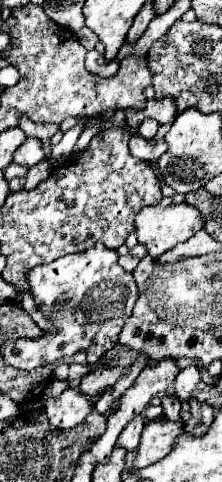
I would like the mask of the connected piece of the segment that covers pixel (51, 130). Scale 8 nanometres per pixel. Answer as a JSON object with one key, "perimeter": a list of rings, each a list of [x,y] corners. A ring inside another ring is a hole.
{"perimeter":[[[25,114],[19,116],[19,126],[25,130],[27,136],[33,136],[33,138],[39,138],[45,146],[45,160],[49,160],[51,156],[51,144],[49,144],[49,138],[59,130],[59,124],[35,124],[33,120],[29,120]]]}

